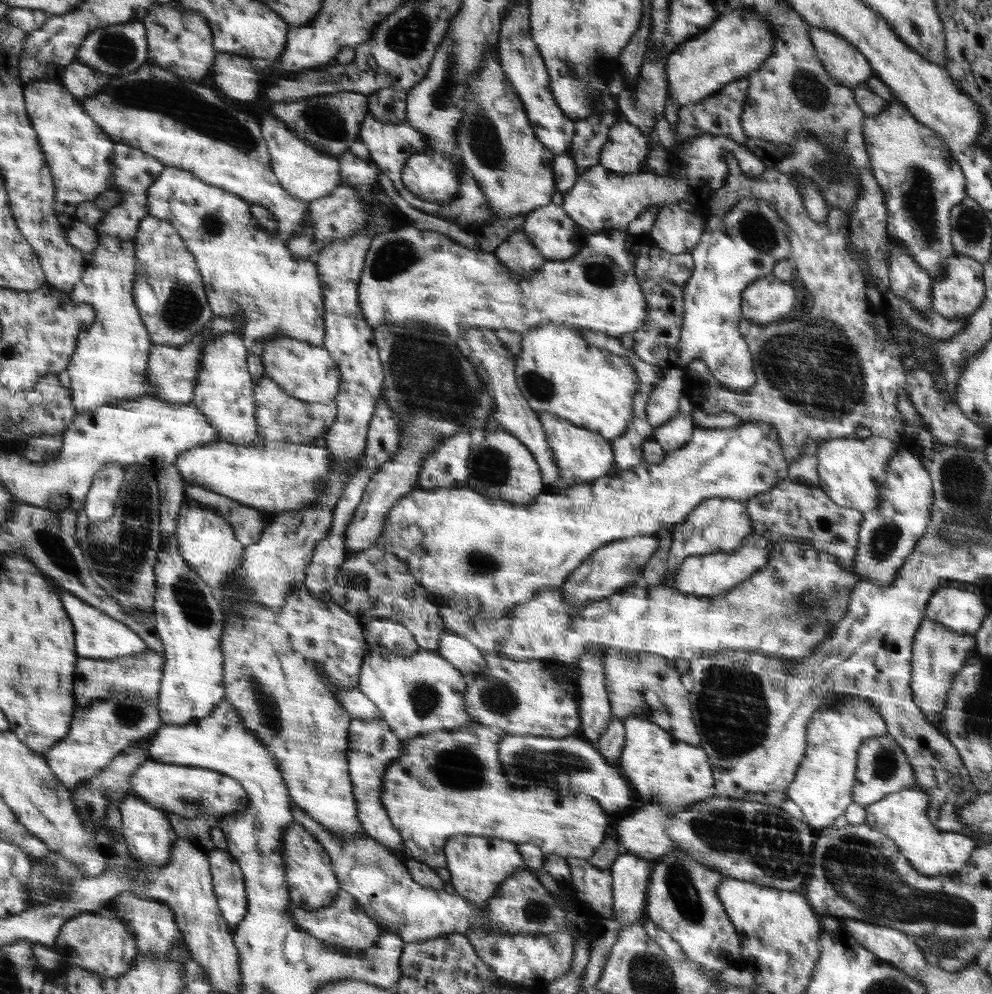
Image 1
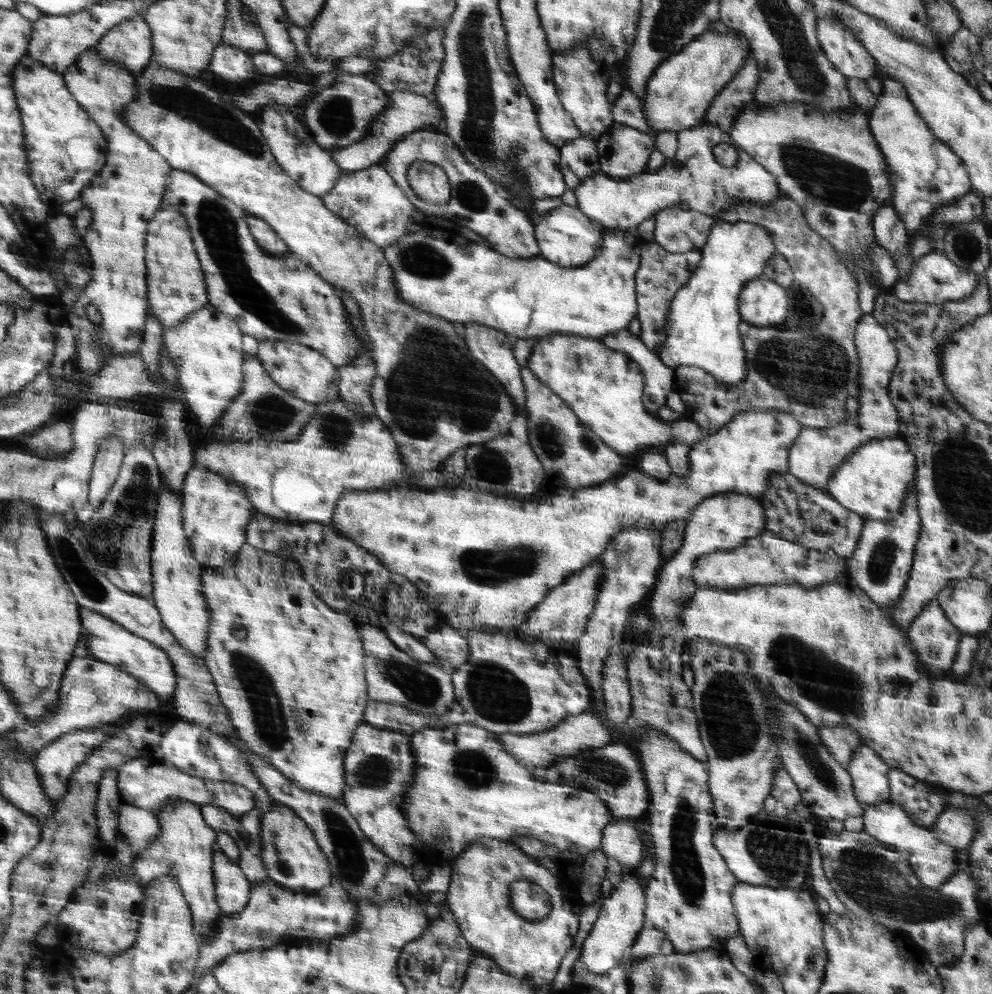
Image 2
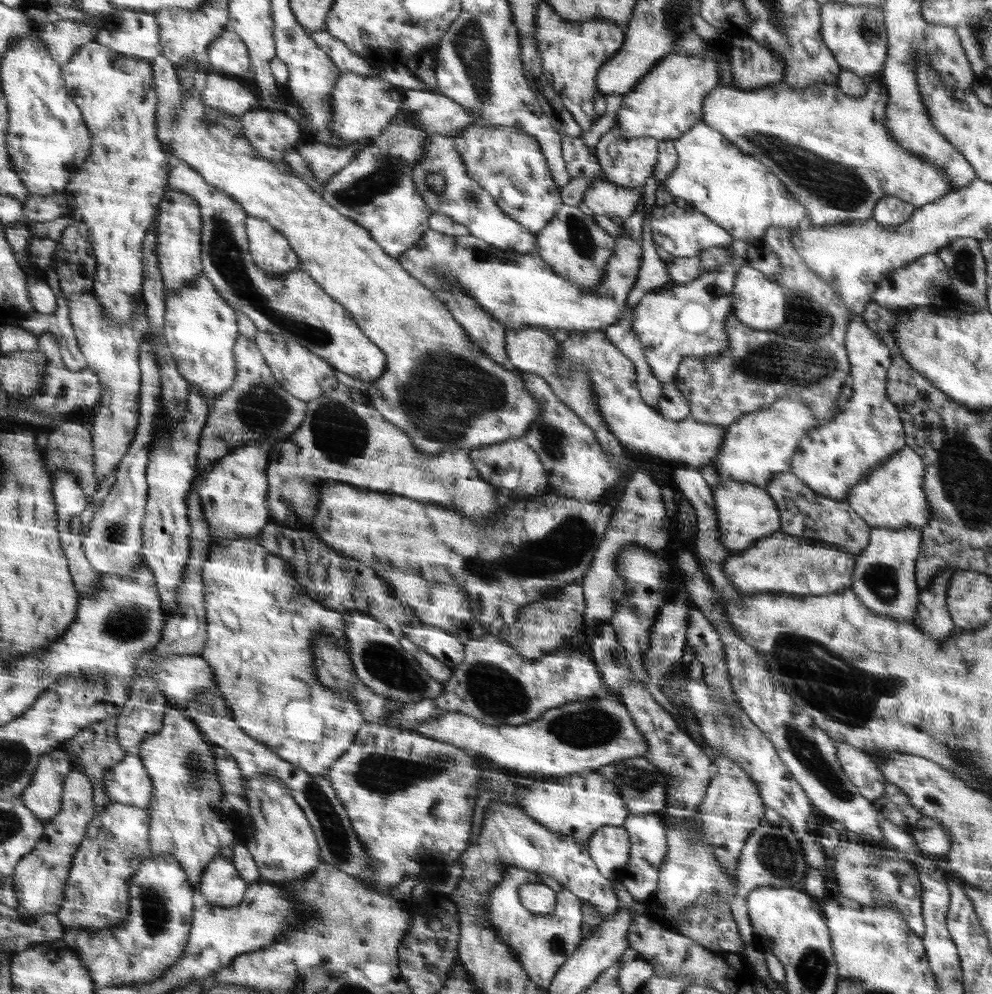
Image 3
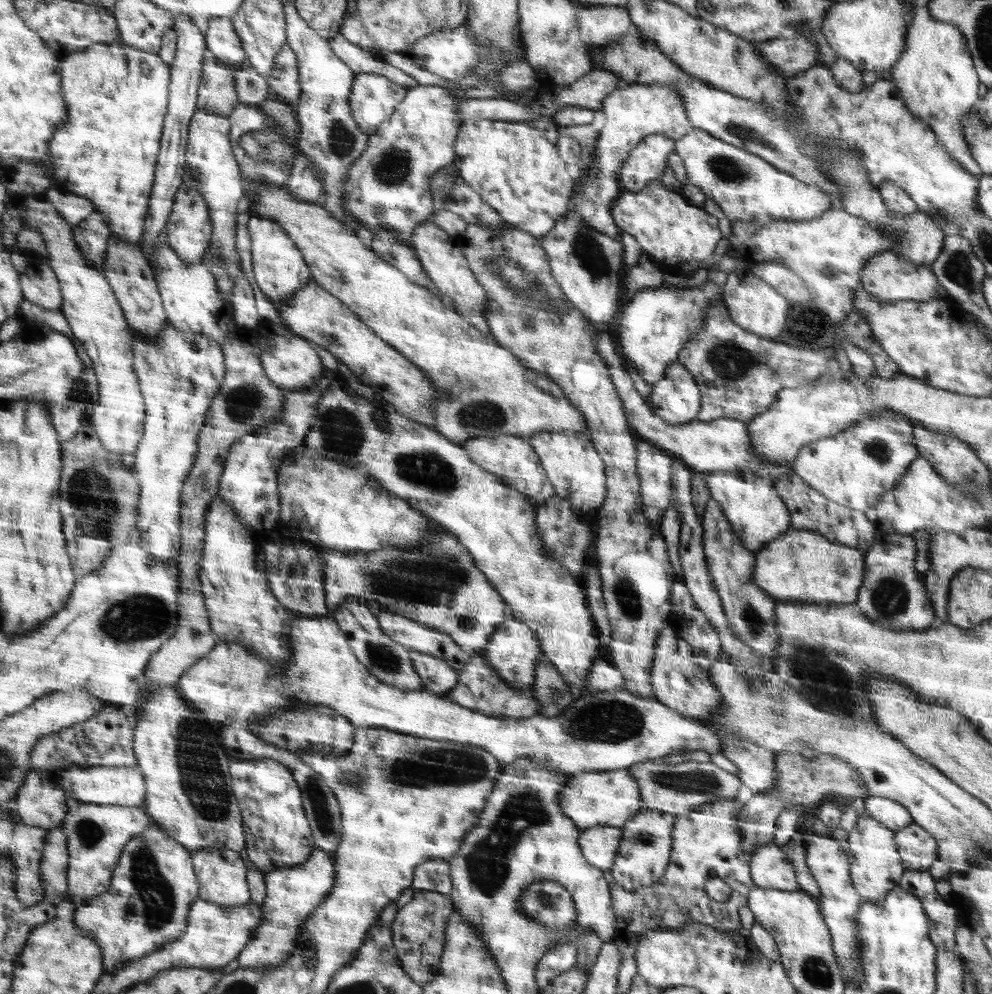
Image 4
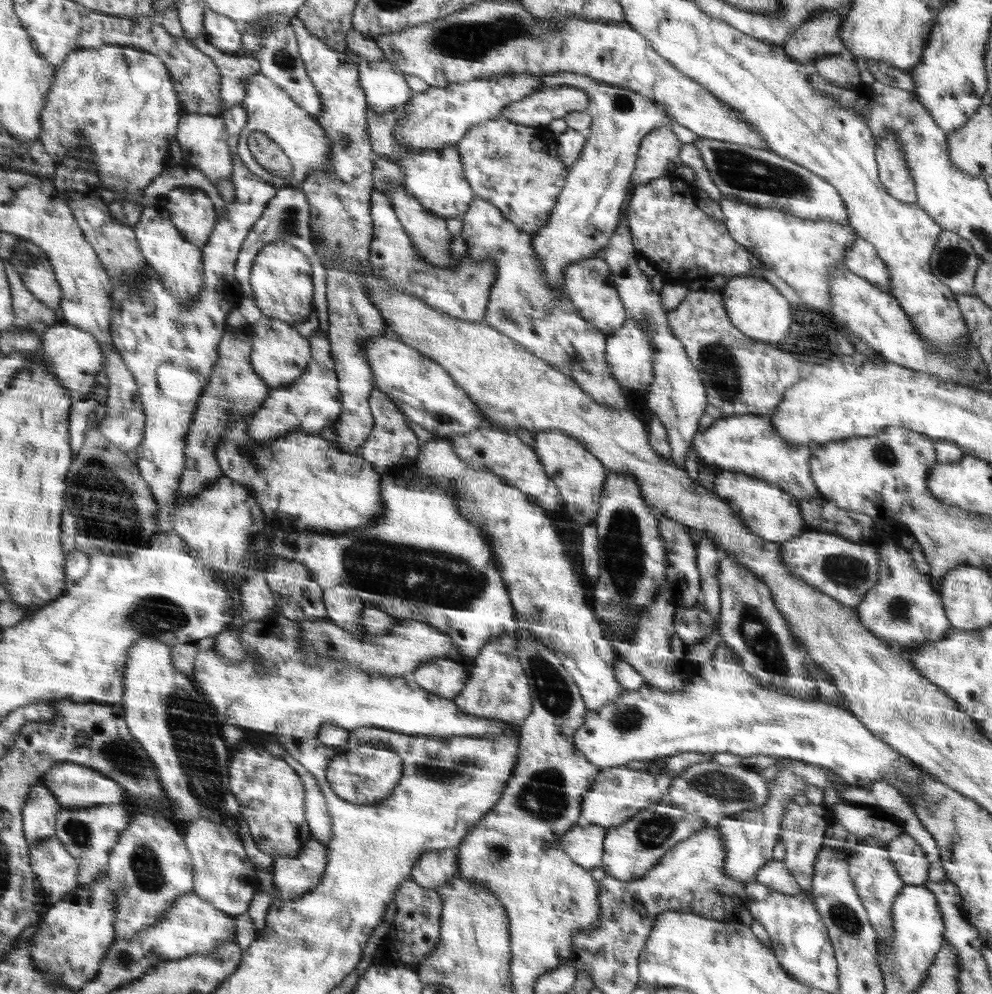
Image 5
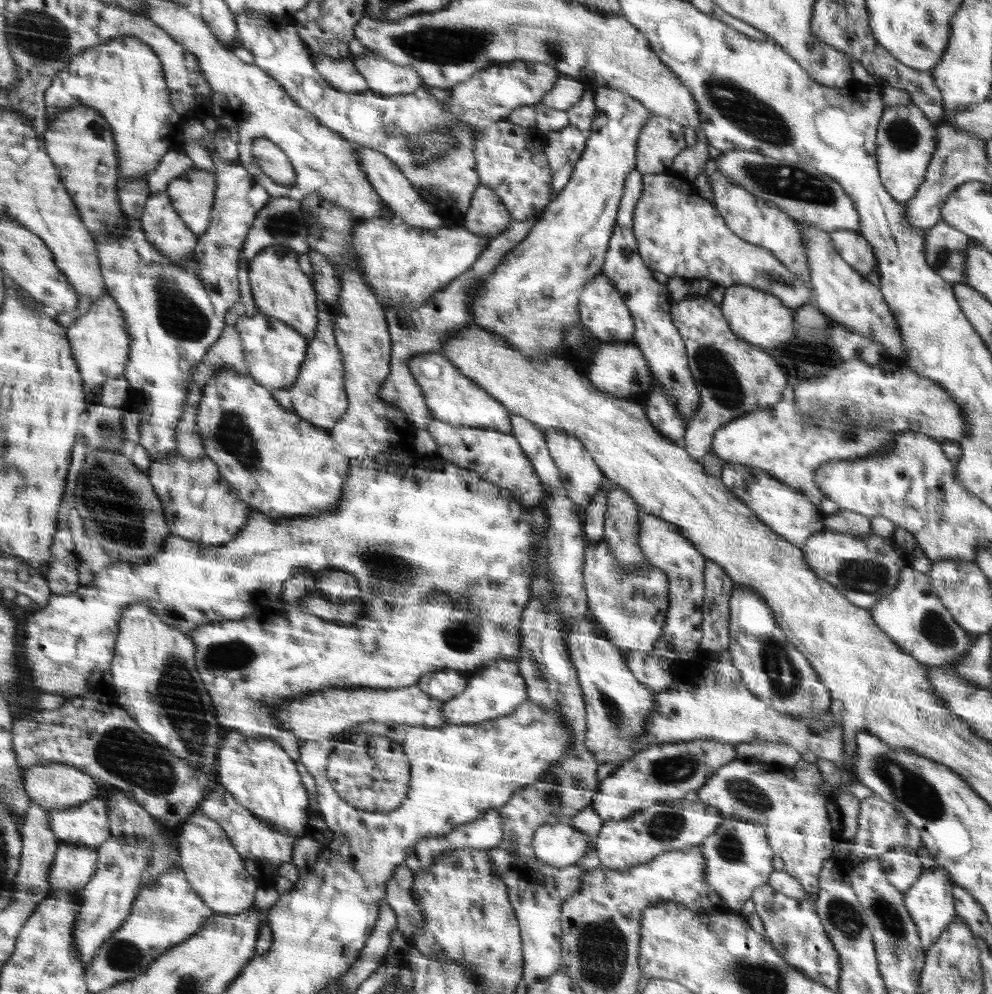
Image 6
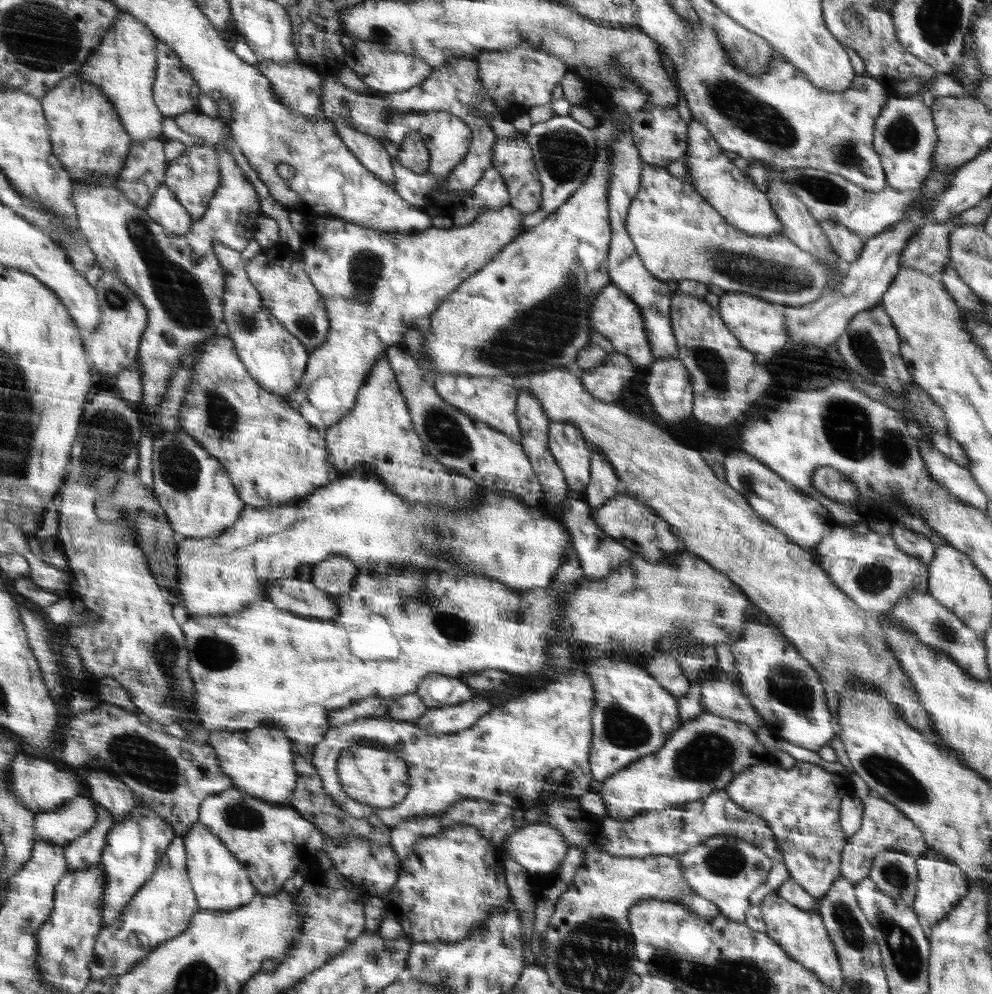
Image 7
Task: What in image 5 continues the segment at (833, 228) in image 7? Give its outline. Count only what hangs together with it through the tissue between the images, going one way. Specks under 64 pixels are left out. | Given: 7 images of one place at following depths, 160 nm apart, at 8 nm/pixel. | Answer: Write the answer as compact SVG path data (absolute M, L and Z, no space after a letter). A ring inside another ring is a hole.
M857 235L857 240L845 250L843 264L854 274L892 294L888 269L871 242Z

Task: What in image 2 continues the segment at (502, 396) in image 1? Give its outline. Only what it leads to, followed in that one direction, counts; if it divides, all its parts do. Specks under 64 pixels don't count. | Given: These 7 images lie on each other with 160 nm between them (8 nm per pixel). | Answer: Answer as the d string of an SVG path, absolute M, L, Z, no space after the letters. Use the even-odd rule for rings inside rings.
M469 322L464 326L465 344L470 348L471 354L499 379L515 402L518 415L526 418L525 386L522 386L520 366L516 364L506 333L500 334L498 330L477 322Z

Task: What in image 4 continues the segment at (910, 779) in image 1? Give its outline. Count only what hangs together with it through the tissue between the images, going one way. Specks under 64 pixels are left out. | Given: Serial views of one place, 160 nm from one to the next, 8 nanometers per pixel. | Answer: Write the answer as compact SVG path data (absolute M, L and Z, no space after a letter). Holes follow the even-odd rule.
M780 753L776 755L776 766L779 774L777 784L771 790L751 796L740 807L739 830L748 862L760 845L767 845L774 840L779 816L788 806L798 803L815 808L830 794L864 799L869 796L869 788L856 767L834 755L819 754L815 758L804 758L800 753Z

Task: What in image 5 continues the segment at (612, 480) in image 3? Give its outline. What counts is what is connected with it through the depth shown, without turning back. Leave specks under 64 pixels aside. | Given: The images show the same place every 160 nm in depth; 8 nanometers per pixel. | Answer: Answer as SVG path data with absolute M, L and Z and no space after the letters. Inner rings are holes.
M544 431L535 435L533 450L543 463L547 475L559 487L563 497L562 510L572 519L576 526L586 526L594 522L598 508L602 504L602 486L606 484L607 467L579 441L562 431Z

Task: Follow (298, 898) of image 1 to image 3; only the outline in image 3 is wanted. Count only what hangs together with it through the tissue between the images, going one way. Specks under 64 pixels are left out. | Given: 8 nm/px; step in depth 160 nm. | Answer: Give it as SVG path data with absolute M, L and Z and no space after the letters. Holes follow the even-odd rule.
M271 774L243 777L243 789L249 804L252 833L245 842L265 882L284 884L303 880L321 864L322 854L314 828L288 787Z

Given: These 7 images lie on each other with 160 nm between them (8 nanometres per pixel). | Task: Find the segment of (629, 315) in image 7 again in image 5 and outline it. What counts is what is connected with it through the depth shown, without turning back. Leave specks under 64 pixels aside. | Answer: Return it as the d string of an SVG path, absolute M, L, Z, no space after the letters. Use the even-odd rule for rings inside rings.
M598 251L595 257L582 259L563 270L565 292L570 296L572 304L578 313L589 323L598 327L605 335L626 324L623 302L620 302L619 291L615 286L614 275L609 269L605 254Z

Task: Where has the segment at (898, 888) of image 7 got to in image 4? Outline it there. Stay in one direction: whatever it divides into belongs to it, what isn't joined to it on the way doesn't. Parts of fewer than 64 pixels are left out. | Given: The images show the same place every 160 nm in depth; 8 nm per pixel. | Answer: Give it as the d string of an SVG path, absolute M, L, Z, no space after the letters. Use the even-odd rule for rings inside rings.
M914 822L907 829L895 832L894 842L898 847L899 857L905 870L927 871L939 858L937 840L922 826L917 826Z

